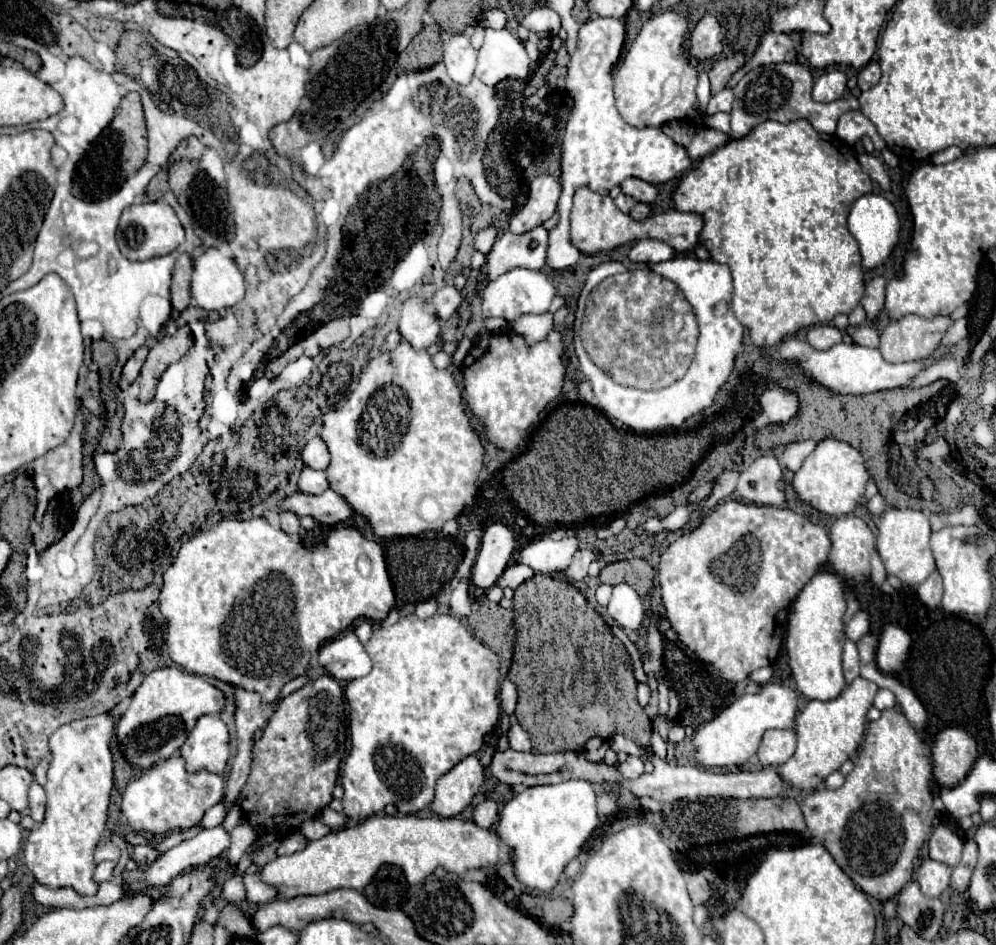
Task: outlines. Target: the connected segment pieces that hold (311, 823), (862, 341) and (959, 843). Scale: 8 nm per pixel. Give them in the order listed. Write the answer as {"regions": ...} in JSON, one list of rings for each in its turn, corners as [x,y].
{"regions":[[[[308,819],[308,821],[302,823],[302,829],[300,829],[300,831],[302,831],[310,841],[314,841],[314,839],[326,837],[326,835],[330,833],[330,827],[324,825],[324,823],[320,823],[318,819]]],[[[860,325],[860,327],[854,327],[850,331],[850,337],[854,339],[854,343],[858,345],[864,345],[864,347],[878,347],[878,331],[870,325]]],[[[944,825],[936,827],[930,841],[928,841],[930,857],[936,859],[936,861],[946,863],[950,867],[956,867],[960,863],[962,847],[964,847],[964,841]]]]}

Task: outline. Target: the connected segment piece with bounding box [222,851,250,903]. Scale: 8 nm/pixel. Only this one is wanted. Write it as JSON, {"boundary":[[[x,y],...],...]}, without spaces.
{"boundary":[[[246,851],[246,855],[242,857],[244,861],[236,867],[236,873],[232,877],[228,877],[224,883],[222,883],[222,897],[230,903],[240,903],[246,899],[246,887],[242,883],[242,873],[246,871],[246,867],[250,865],[250,853]]]}

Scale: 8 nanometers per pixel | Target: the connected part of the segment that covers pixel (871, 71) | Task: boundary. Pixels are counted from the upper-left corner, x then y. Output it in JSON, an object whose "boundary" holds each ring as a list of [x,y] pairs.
{"boundary":[[[870,61],[866,67],[860,69],[860,73],[858,73],[858,87],[862,91],[874,87],[878,81],[880,81],[880,67],[878,67],[876,61]]]}

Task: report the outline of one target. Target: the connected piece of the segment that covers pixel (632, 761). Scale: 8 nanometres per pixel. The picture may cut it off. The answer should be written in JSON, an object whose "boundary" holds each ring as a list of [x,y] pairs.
{"boundary":[[[630,755],[624,763],[618,765],[618,769],[620,769],[620,775],[622,775],[624,779],[636,779],[636,777],[642,775],[642,771],[644,771],[644,763],[642,763],[640,757]]]}

